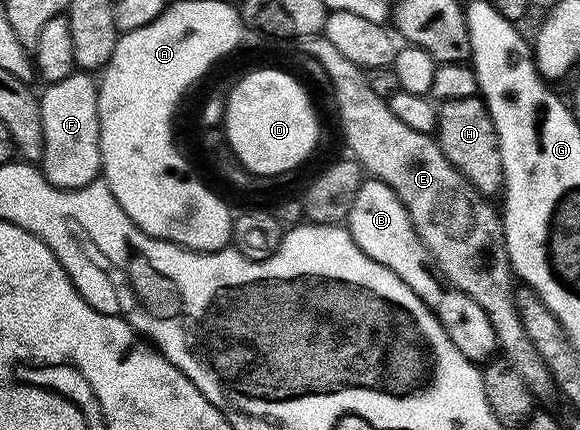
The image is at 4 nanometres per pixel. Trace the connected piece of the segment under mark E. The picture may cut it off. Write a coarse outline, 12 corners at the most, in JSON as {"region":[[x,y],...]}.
{"region":[[311,37],[349,154],[406,206],[501,358],[555,398],[514,304],[499,208]]}

